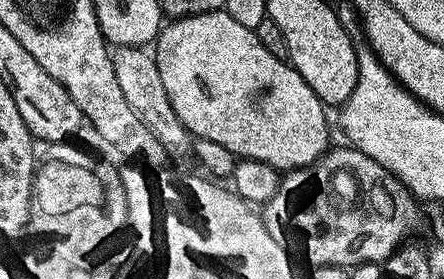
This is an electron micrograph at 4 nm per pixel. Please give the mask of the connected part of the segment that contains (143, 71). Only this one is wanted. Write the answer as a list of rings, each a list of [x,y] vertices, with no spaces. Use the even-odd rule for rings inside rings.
[[[117,47],[112,52],[113,68],[115,78],[119,81],[119,86],[123,89],[123,97],[131,104],[131,109],[139,113],[143,125],[147,125],[155,137],[165,147],[166,156],[170,158],[185,159],[193,155],[194,136],[175,117],[175,109],[171,109],[171,100],[167,98],[167,89],[163,89],[163,80],[159,78],[159,65],[152,54],[142,47]]]

